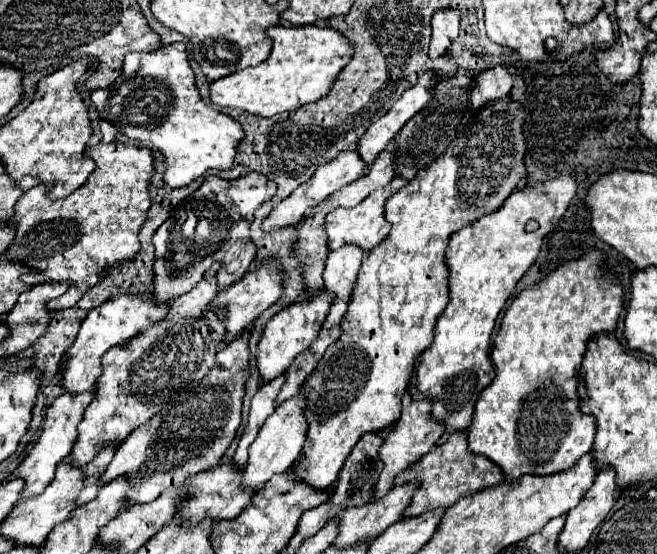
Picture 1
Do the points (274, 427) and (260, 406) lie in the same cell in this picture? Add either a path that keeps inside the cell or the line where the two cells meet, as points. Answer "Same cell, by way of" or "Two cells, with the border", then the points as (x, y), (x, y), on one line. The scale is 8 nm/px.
Two cells, with the border (242, 469), (248, 462), (249, 446), (255, 441), (263, 424), (265, 424), (267, 418), (271, 417), (276, 407)

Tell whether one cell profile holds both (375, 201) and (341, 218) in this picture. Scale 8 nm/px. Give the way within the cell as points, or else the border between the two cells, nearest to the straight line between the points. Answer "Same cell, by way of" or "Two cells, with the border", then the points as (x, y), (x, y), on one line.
Same cell, by way of (360, 222)

